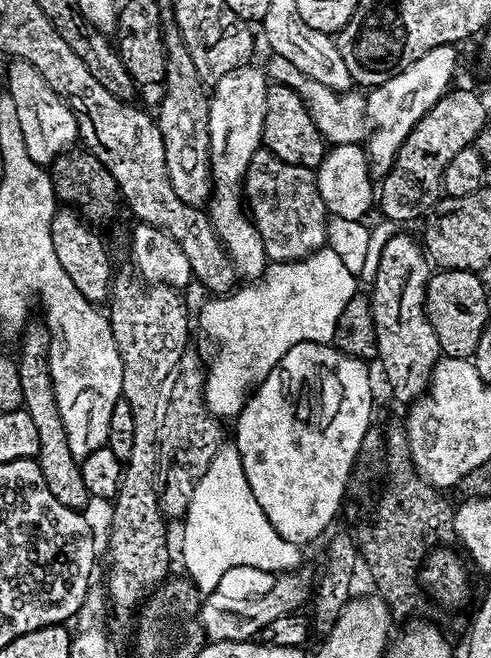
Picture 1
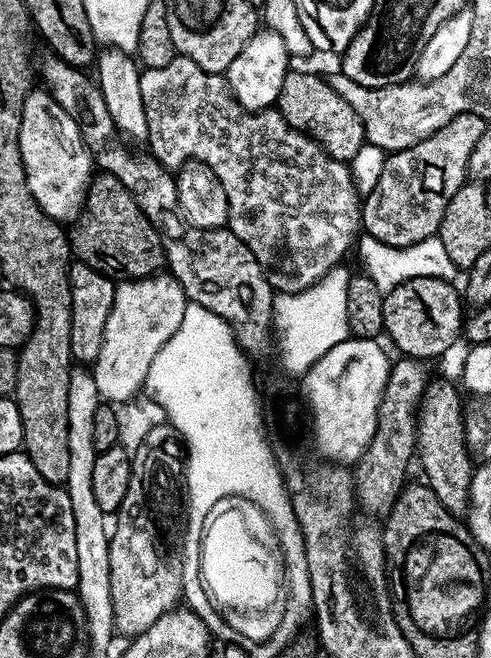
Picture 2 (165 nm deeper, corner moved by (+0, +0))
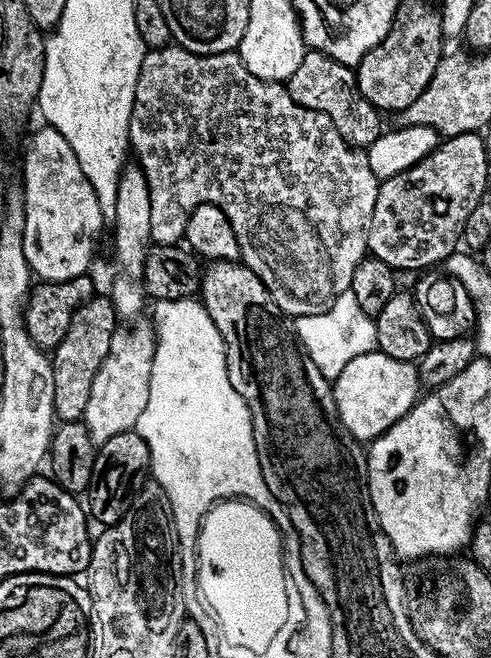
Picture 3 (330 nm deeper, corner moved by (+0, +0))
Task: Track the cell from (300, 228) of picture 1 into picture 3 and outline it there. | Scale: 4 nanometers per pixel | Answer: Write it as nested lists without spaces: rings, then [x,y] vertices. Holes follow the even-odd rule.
[[[175,42],[169,44],[167,48],[145,51],[128,123],[128,142],[134,153],[135,163],[144,171],[146,186],[150,190],[150,224],[186,226],[190,214],[198,206],[213,204],[221,208],[226,218],[230,218],[230,226],[236,224],[236,228],[244,228],[238,240],[238,246],[244,244],[244,249],[240,251],[240,260],[250,270],[254,270],[254,274],[258,274],[258,278],[266,286],[266,290],[270,290],[274,302],[278,302],[285,316],[297,318],[322,314],[331,307],[339,295],[351,289],[354,266],[358,266],[358,262],[364,259],[368,252],[368,223],[372,220],[374,202],[378,198],[381,186],[381,181],[376,179],[374,170],[370,170],[367,151],[353,148],[351,144],[346,143],[342,134],[338,134],[334,122],[326,118],[326,114],[294,102],[294,98],[290,98],[288,89],[283,83],[254,78],[254,74],[250,74],[250,70],[244,68],[242,58],[235,51],[199,56]],[[248,232],[256,236],[256,244],[248,244],[248,240],[252,240]]]

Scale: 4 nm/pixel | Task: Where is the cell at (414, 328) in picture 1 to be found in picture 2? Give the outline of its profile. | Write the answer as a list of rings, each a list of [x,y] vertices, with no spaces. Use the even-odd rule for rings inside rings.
[[[440,380],[424,393],[422,407],[416,425],[416,456],[418,464],[428,475],[427,487],[450,510],[450,514],[464,518],[470,511],[470,493],[474,473],[474,457],[464,442],[465,405],[460,405],[460,396],[448,380]]]

